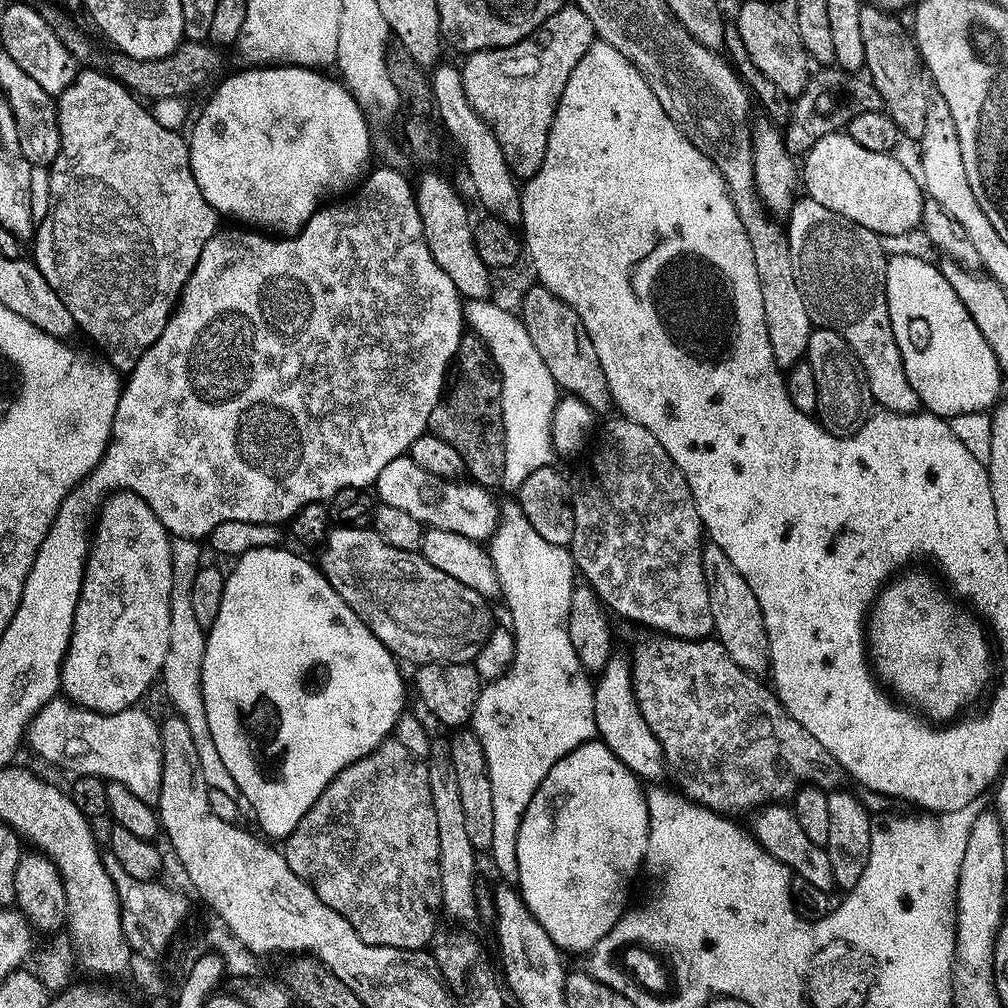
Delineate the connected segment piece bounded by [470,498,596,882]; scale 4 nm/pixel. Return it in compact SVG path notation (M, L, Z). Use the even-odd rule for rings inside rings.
M516 498L501 499L498 504L500 523L490 537L490 555L500 592L508 603L512 615L510 631L516 640L516 653L512 665L497 680L487 681L481 687L480 697L472 711L470 727L475 732L482 750L486 754L486 766L490 774L490 790L494 790L494 842L490 849L492 864L500 871L501 881L518 881L518 830L534 790L550 774L550 770L580 744L596 736L594 722L594 686L570 646L568 633L568 611L570 594L578 576L578 569L572 560L572 553L562 545L546 542L531 526Z

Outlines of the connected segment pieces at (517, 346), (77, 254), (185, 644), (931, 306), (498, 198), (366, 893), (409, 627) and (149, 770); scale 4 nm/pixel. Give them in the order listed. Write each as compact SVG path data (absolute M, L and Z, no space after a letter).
M491 298L469 299L463 305L467 327L490 350L502 382L502 422L504 423L504 445L506 466L503 487L517 490L534 470L553 463L552 415L556 409L558 389L546 362L534 350L526 326L515 312L507 312L496 306Z
M77 71L74 82L70 82L70 86L66 86L66 90L60 93L55 106L60 131L60 153L50 165L48 173L50 202L46 210L46 218L42 218L35 225L34 243L36 242L36 245L30 248L30 256L36 269L42 274L42 278L46 278L50 290L54 290L54 294L62 298L66 310L70 310L77 329L81 333L84 331L108 355L107 363L111 367L121 374L127 374L134 370L140 355L150 350L154 342L158 342L162 330L166 330L166 322L176 310L178 297L184 291L194 266L198 266L202 246L206 246L206 242L210 242L212 235L218 231L218 224L216 224L218 213L212 209L210 202L204 200L204 195L198 190L198 182L192 173L192 163L188 153L189 141L185 137L183 140L179 131L160 126L153 118L151 111L123 84L112 79L107 71Z
M176 538L172 540L172 593L170 594L170 650L166 650L166 662L162 673L162 685L168 700L173 704L175 715L181 716L190 726L190 738L198 750L198 762L202 762L202 778L206 778L209 788L223 790L236 796L236 783L230 778L230 770L222 766L222 757L210 738L210 726L206 722L206 706L202 702L202 658L206 650L206 630L198 624L190 602L195 575L202 567L201 545L194 540Z
M889 255L886 294L894 338L902 354L902 366L906 366L906 378L910 386L914 386L914 394L918 394L921 405L934 415L945 418L971 412L988 412L1001 399L1002 379L994 350L990 350L990 342L982 338L982 330L974 326L974 318L970 318L966 306L962 306L958 294L954 294L954 286L946 282L939 267L920 256Z
M439 63L430 74L436 114L439 114L445 130L457 148L462 151L468 176L481 204L486 208L484 210L511 226L519 225L522 222L520 200L522 192L515 176L508 168L508 160L502 154L501 146L494 138L493 132L470 106L465 87L462 86L460 68L444 63Z
M393 738L383 740L373 752L343 768L328 783L326 790L322 790L318 802L314 802L314 806L310 806L310 810L306 810L302 822L298 822L298 826L289 834L288 839L283 841L282 851L290 870L294 870L294 874L298 874L298 878L302 878L309 884L314 890L314 894L318 894L318 898L322 898L322 902L326 902L326 906L330 906L330 910L342 914L346 918L346 922L350 922L350 926L354 926L356 933L367 944L424 950L433 943L437 932L436 916L432 913L432 907L437 907L440 894L437 815L434 814L434 802L430 798L428 765L423 759L412 754L406 746L402 746L401 742Z
M336 526L319 545L318 567L330 586L358 614L358 618L384 643L397 661L409 660L412 666L422 664L466 664L475 661L482 642L494 627L489 601L470 586L462 586L458 578L442 574L426 562L419 551L407 552L390 546L371 527Z
M57 698L49 702L46 706L42 706L36 711L35 718L28 723L26 729L26 744L32 747L32 752L40 760L45 760L48 764L53 764L56 768L65 768L66 771L72 772L73 777L78 776L97 776L107 782L122 782L122 786L126 786L126 790L130 790L137 796L142 798L142 802L156 806L160 803L160 787L162 786L162 750L160 749L160 724L148 712L143 712L143 707L127 708L121 712L114 714L102 714L101 712L92 712L88 708L81 708L79 704L73 704L67 698Z

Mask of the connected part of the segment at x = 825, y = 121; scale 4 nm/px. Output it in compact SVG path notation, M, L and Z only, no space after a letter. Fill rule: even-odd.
M837 66L819 67L809 75L805 88L789 107L789 116L782 130L784 146L793 156L803 155L815 141L837 133L854 117L884 109L882 96L871 79L857 73L847 73Z

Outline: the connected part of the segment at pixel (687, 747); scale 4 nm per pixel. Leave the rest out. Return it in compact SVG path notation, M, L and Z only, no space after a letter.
M663 634L649 636L652 637L649 640L642 641L633 650L632 656L630 655L632 693L642 718L646 718L646 726L650 726L654 738L658 738L667 771L670 776L676 779L677 785L675 787L692 803L701 804L704 808L711 808L713 812L734 814L730 812L744 812L747 808L756 810L773 802L787 801L801 785L815 784L816 787L825 790L835 789L839 785L836 783L839 782L840 776L842 777L842 769L837 760L828 753L826 746L822 746L822 742L818 742L818 738L814 738L809 732L802 730L802 726L798 726L798 722L794 722L791 714L780 705L780 700L775 691L767 683L765 683L766 685L759 684L758 681L760 680L751 672L741 669L727 653L726 646L720 644L719 640L716 638L679 640L676 636L665 636Z

